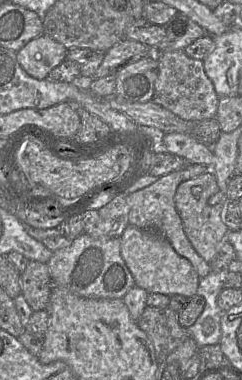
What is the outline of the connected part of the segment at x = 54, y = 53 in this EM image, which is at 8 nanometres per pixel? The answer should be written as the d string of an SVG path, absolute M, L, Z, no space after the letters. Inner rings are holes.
M48 35L31 40L16 55L23 70L31 77L44 80L66 60L68 49Z

